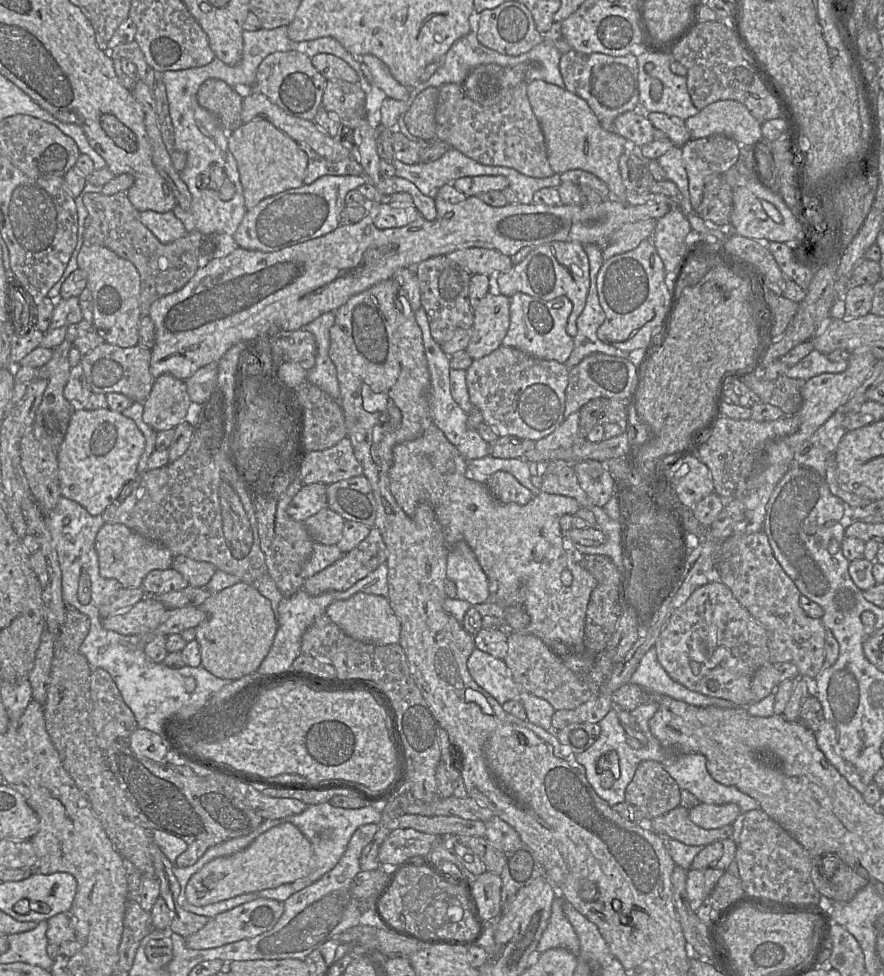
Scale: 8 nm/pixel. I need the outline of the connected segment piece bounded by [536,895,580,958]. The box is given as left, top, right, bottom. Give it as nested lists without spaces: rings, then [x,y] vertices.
[[[560,895],[554,899],[550,918],[536,947],[536,954],[542,954],[551,948],[563,948],[578,958],[578,936],[563,912],[563,900]]]

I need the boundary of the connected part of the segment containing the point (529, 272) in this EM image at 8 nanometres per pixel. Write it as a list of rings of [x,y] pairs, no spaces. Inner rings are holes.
[[[555,241],[535,247],[509,270],[489,276],[489,287],[493,287],[495,282],[500,293],[508,298],[518,292],[546,301],[566,296],[572,303],[566,332],[571,337],[577,334],[576,321],[585,307],[590,285],[589,260],[581,243]]]

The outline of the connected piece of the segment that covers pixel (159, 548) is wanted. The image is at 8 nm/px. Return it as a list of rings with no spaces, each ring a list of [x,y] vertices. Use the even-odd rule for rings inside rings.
[[[105,523],[97,533],[95,549],[101,577],[116,579],[124,588],[141,587],[144,577],[150,571],[170,568],[174,558],[167,547],[123,524]]]

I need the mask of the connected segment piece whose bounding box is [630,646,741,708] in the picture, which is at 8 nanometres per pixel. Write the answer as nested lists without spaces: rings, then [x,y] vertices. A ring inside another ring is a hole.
[[[654,646],[651,647],[642,657],[639,666],[631,677],[630,682],[639,685],[646,691],[668,696],[696,707],[741,707],[729,700],[705,696],[694,692],[675,682],[658,662]]]

